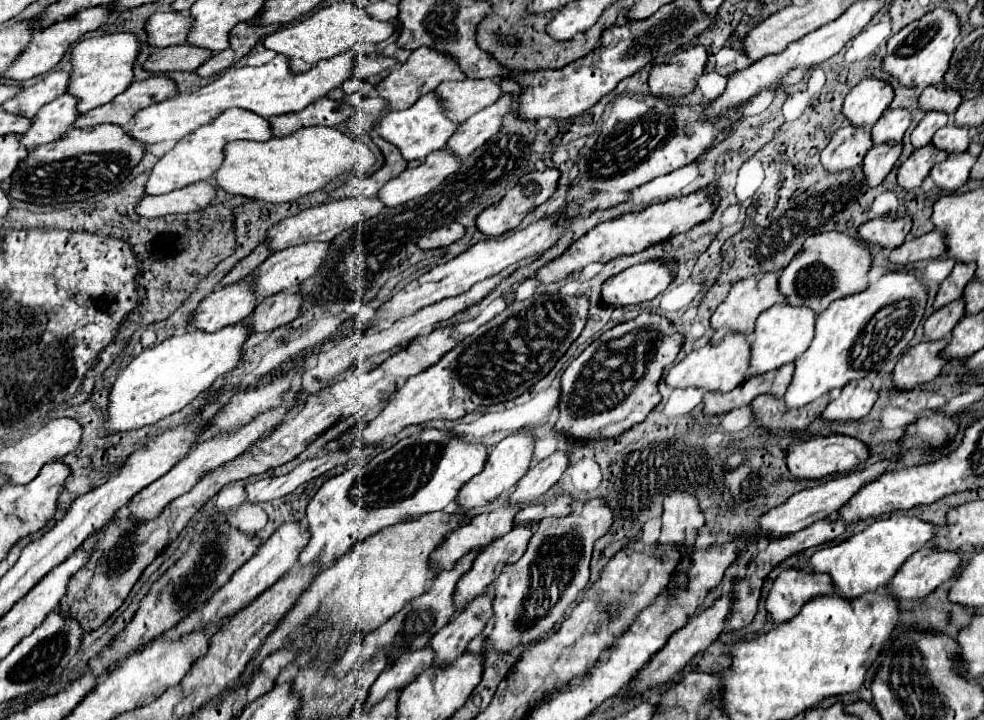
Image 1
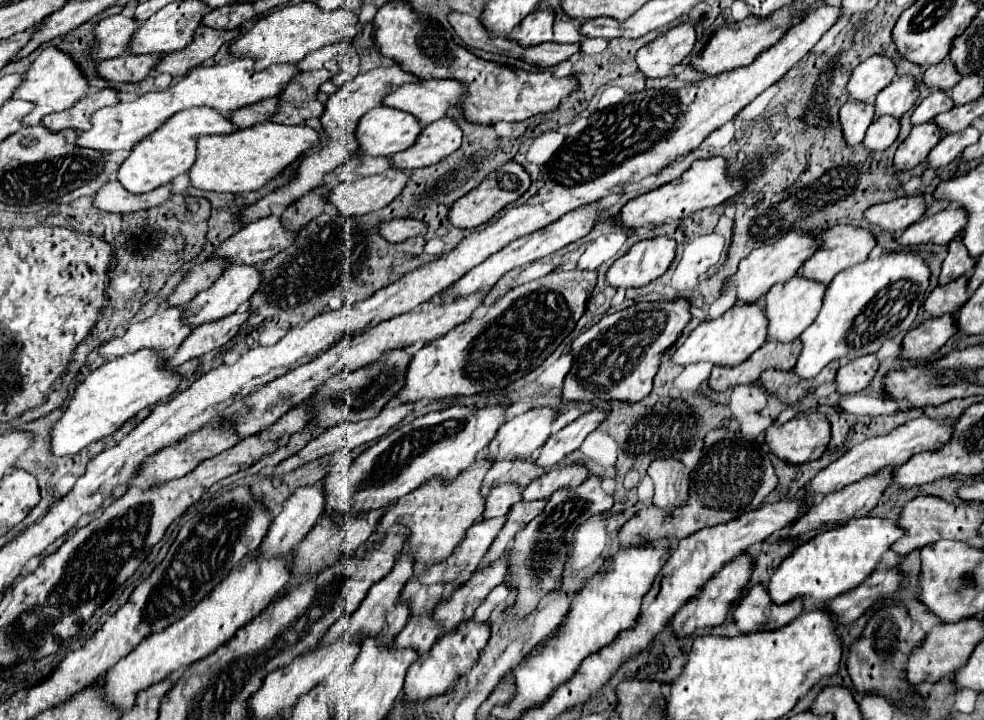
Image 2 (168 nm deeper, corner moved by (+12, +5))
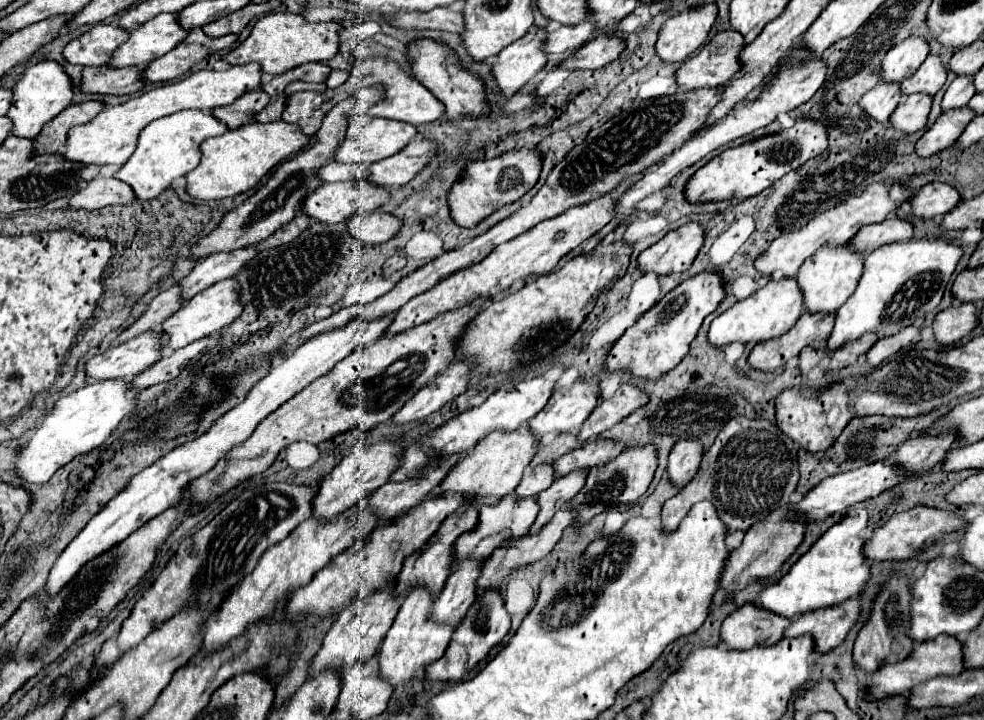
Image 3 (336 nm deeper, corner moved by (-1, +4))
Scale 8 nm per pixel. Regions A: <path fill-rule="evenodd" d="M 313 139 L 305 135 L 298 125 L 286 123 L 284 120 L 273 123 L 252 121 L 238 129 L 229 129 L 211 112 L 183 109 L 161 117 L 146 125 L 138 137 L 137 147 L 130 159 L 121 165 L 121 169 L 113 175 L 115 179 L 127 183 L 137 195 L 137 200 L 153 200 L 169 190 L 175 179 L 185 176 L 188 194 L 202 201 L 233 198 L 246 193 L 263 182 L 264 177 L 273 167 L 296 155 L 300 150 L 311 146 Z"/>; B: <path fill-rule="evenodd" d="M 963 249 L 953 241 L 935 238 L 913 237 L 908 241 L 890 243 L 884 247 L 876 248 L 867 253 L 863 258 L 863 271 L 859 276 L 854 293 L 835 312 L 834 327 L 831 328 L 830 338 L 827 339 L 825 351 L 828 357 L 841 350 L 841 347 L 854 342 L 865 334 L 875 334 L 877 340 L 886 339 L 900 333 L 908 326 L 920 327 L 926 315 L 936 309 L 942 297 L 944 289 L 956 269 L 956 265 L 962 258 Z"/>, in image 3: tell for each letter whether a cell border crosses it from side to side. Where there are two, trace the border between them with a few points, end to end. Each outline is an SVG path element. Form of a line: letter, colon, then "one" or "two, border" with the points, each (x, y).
A: two, border (229, 130), (206, 138), (199, 146), (201, 152), (199, 163), (184, 175)
B: one

